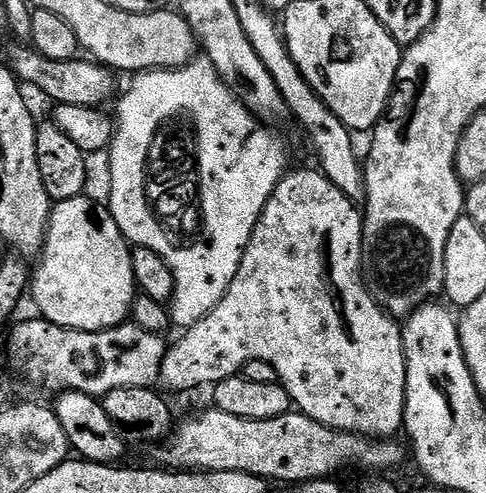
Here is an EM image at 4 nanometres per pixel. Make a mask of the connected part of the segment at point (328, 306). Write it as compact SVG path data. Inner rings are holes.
M314 167L303 168L300 172L288 171L284 175L283 179L279 181L277 187L273 190L273 194L269 198L269 202L265 206L265 210L261 215L259 215L258 222L255 223L255 229L251 235L251 241L249 246L245 250L245 254L241 258L239 263L239 269L237 274L233 278L233 282L229 286L229 290L225 290L225 294L221 298L221 302L217 302L217 306L213 306L213 310L205 318L201 318L201 322L197 322L191 328L186 329L182 333L183 337L174 345L173 343L168 347L166 354L163 356L163 365L159 371L162 383L168 384L171 388L176 388L179 392L187 392L190 388L199 388L202 384L208 384L208 386L214 386L220 384L222 380L227 380L231 376L237 376L242 373L242 370L247 364L255 364L260 362L259 360L264 360L273 371L276 372L274 375L278 377L284 388L287 389L287 393L291 396L291 403L302 415L308 416L310 420L315 420L319 424L324 424L326 428L335 428L339 432L354 432L358 435L365 436L368 438L391 438L396 434L395 431L400 431L403 428L403 411L405 410L405 390L407 389L407 363L405 362L405 354L403 353L403 333L401 331L400 325L397 323L396 317L392 316L382 304L379 303L376 293L371 292L367 289L367 284L363 281L363 268L365 272L365 253L363 251L363 218L364 213L359 212L355 209L355 204L342 192L340 185L336 181L330 180L329 177L324 176L322 171L316 170Z

